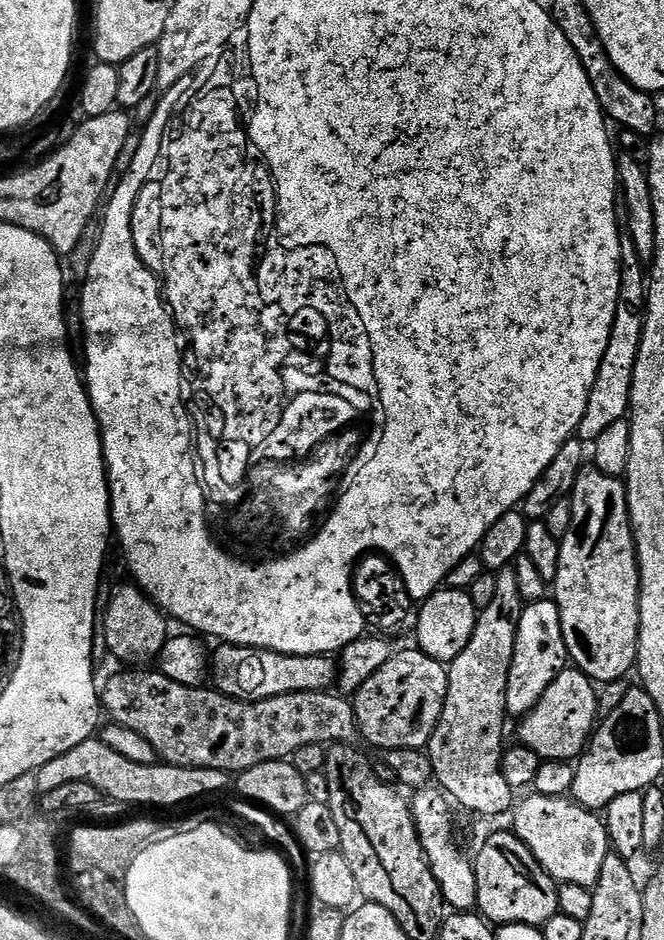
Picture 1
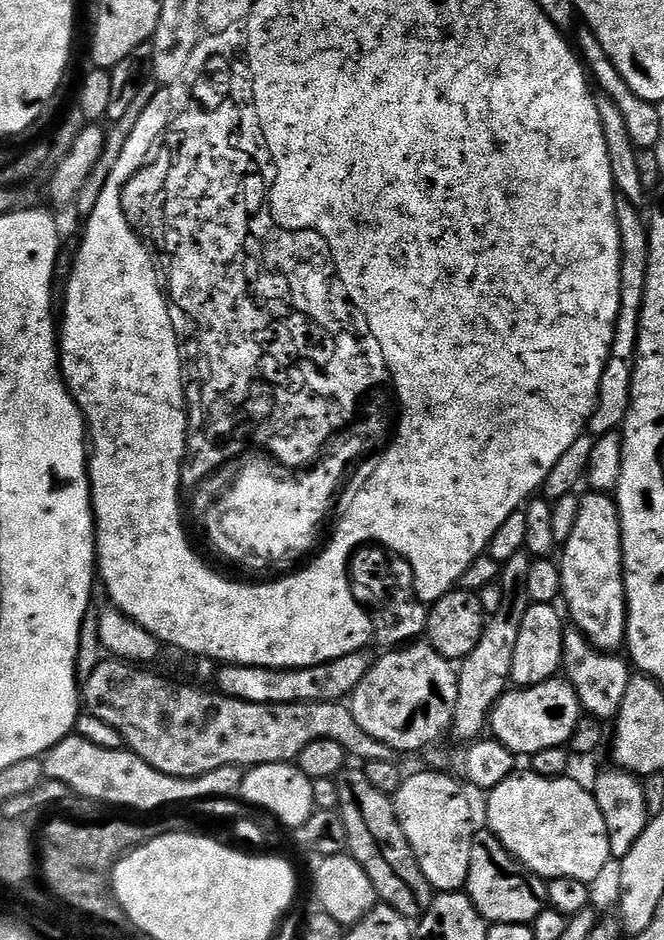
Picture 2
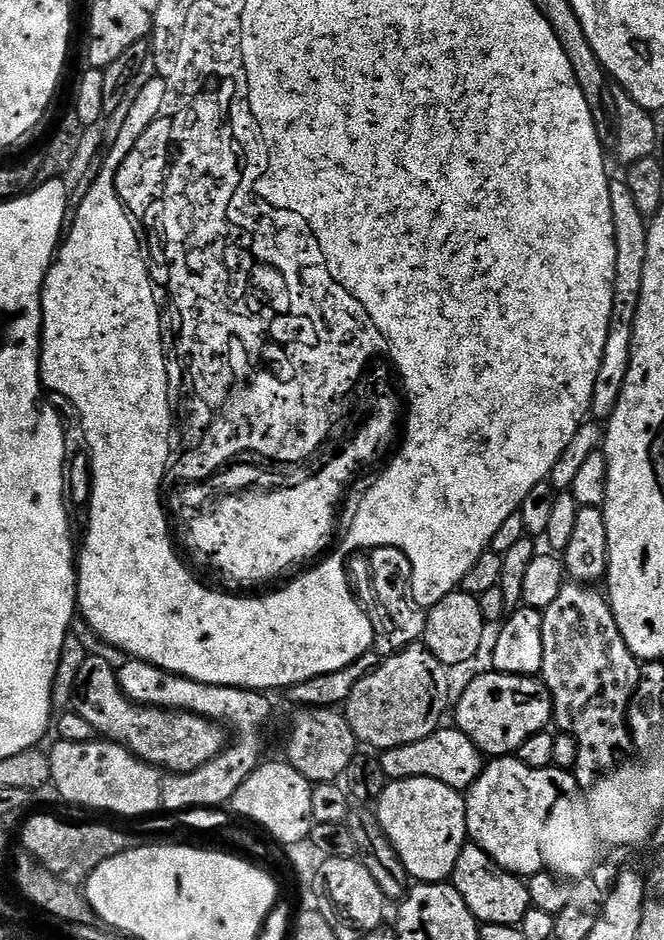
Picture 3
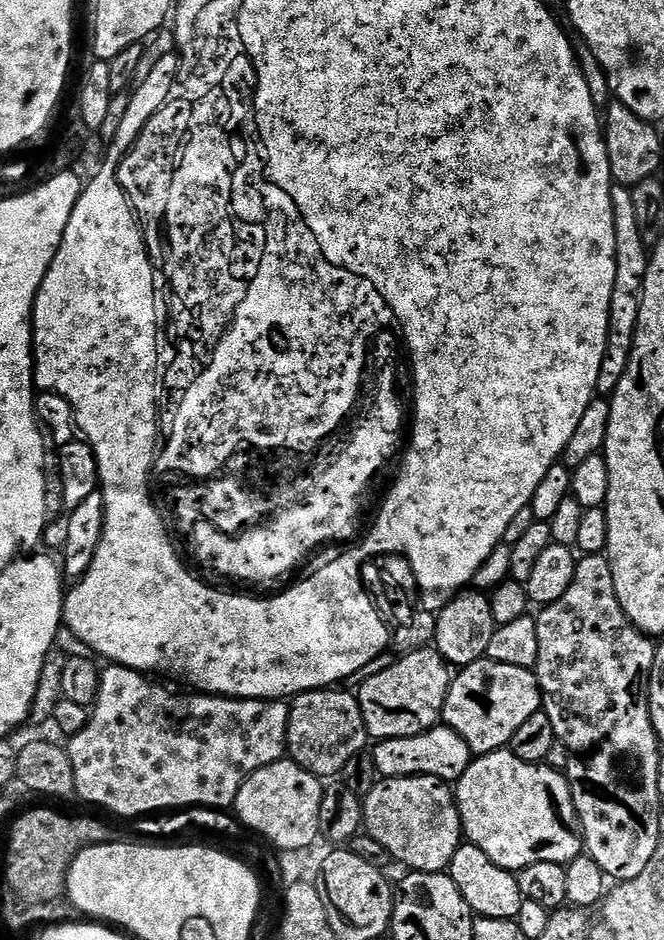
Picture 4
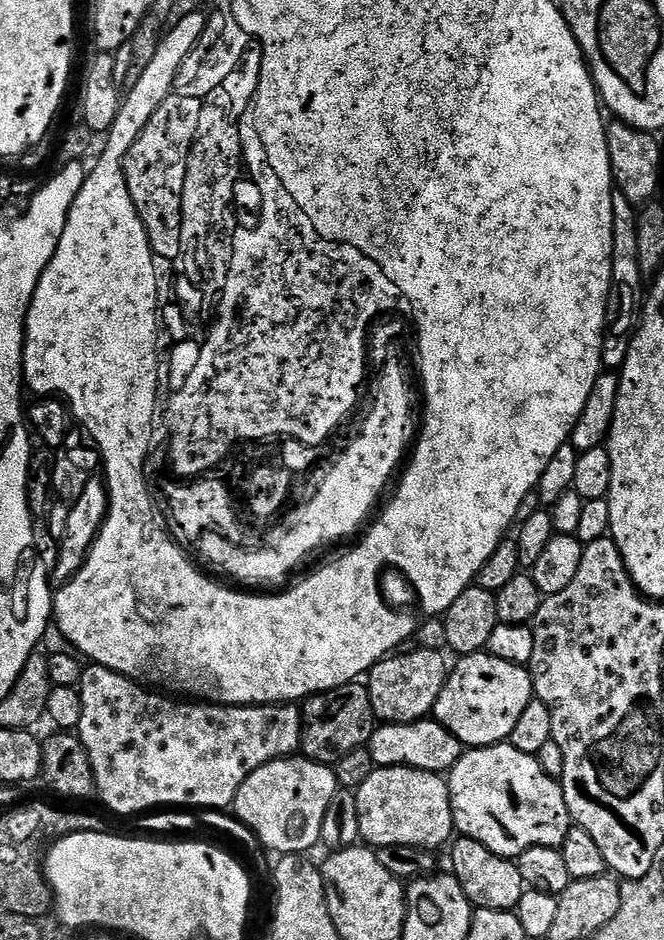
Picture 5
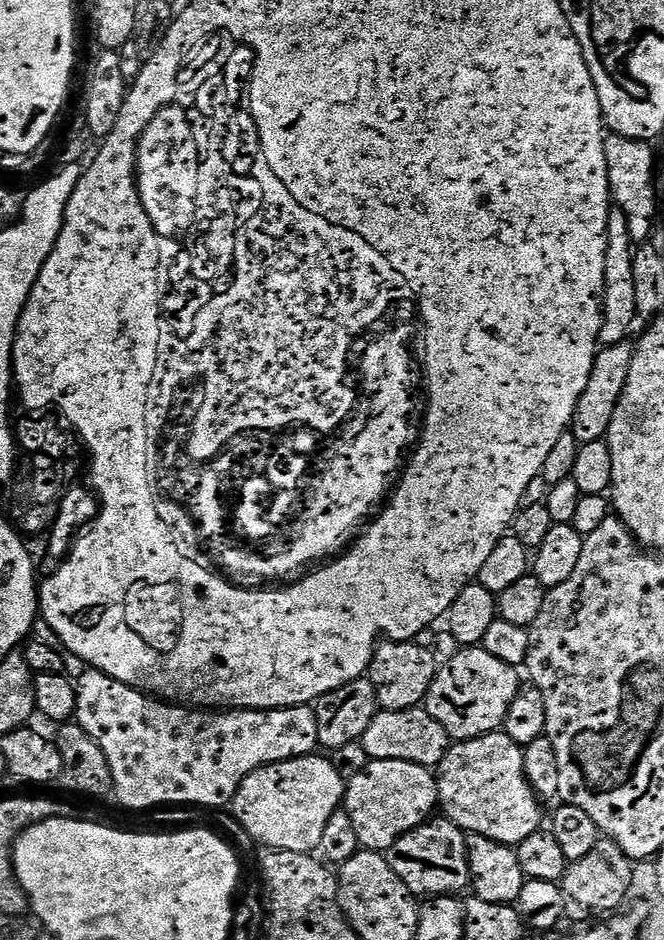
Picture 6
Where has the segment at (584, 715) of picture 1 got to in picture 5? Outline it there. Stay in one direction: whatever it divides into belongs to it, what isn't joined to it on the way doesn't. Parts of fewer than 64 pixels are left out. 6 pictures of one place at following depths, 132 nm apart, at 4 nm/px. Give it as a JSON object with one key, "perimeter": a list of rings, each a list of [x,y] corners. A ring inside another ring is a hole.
{"perimeter":[[[487,650],[461,656],[451,665],[448,678],[438,694],[434,718],[468,748],[488,748],[511,737],[522,710],[533,700],[532,673],[514,662],[502,662]]]}

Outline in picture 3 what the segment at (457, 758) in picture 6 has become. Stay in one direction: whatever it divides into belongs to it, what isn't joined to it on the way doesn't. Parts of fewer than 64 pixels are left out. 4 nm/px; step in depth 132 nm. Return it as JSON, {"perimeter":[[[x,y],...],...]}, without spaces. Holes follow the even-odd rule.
{"perimeter":[[[496,758],[485,767],[484,773],[476,779],[471,788],[466,792],[466,822],[468,823],[468,835],[475,843],[480,845],[482,850],[486,850],[490,854],[490,858],[494,858],[494,862],[498,862],[498,866],[502,866],[507,872],[514,872],[521,878],[527,878],[538,874],[539,872],[553,872],[559,876],[567,876],[569,880],[575,882],[583,880],[593,875],[592,867],[596,864],[596,848],[598,852],[598,841],[596,831],[594,830],[594,818],[590,818],[590,810],[586,806],[586,798],[582,794],[582,790],[578,786],[575,775],[571,771],[557,768],[531,768],[526,766],[518,758]]]}

